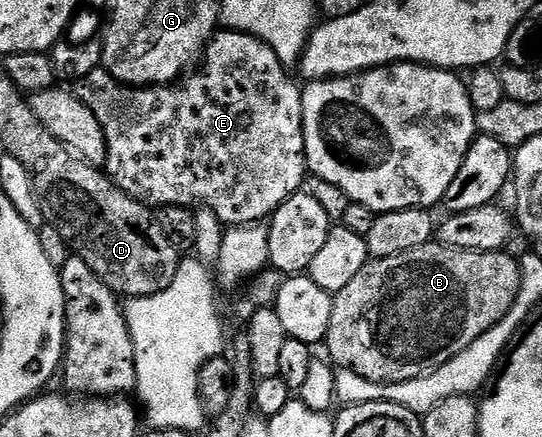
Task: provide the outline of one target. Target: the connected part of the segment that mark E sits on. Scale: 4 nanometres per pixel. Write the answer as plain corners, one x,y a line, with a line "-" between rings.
219,31
208,43
197,68
170,85
154,87
124,85
122,81
109,75
106,69
100,67
85,75
85,79
78,81
73,92
81,99
81,103
85,103
85,107
89,107
89,111
93,111
93,115
97,115
97,123
101,123
101,131
105,131
107,144
105,172
114,185
121,187
121,191
125,191
125,195
137,199
152,210
164,209
170,205
211,209
224,227
246,227
266,222
294,193
302,190
303,180
309,176
303,134
303,89
295,86
294,79
287,73
290,73
288,66
283,65
281,59
277,59
269,43
248,33

